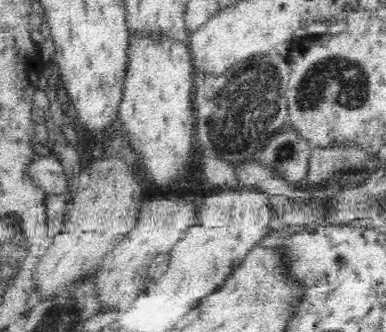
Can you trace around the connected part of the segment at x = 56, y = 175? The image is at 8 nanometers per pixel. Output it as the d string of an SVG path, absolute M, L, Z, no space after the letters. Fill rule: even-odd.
M43 153L41 156L37 156L37 158L33 160L32 166L29 166L29 174L32 175L33 179L35 179L48 194L67 195L69 193L69 177L65 175L65 167L55 154Z

